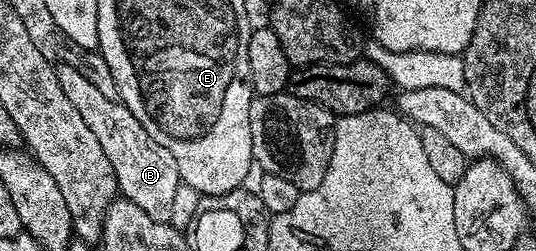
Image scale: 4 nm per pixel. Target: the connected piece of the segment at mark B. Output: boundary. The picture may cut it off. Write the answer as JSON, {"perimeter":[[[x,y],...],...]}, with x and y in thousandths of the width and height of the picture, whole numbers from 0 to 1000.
{"perimeter":[[[112,263],[104,299],[108,335],[116,335],[116,367],[131,382],[131,414],[138,414],[153,478],[160,478],[160,510],[168,510],[168,526],[183,542],[183,574],[190,574],[190,606],[198,606],[213,669],[222,769],[257,813],[257,829],[265,829],[272,861],[317,888],[325,777],[340,729],[332,669],[312,598],[304,598],[280,546],[265,494],[257,494],[257,478],[233,430],[229,406],[190,382],[179,339],[160,303],[153,303],[153,287],[129,263]]]}

